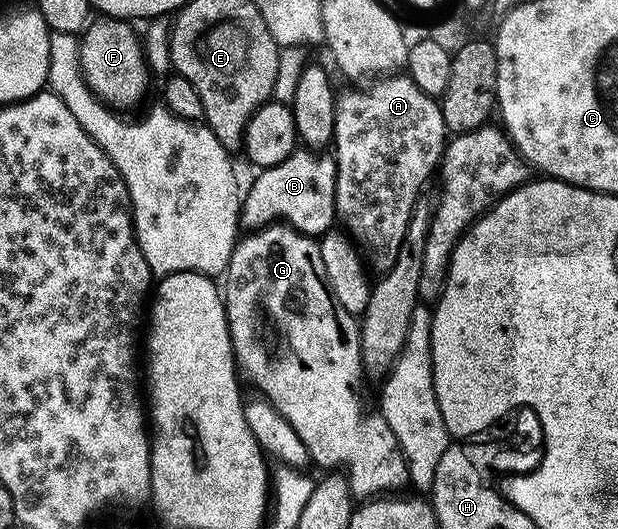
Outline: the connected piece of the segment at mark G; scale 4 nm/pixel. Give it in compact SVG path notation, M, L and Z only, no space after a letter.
M276 223L266 225L264 229L256 229L250 235L243 235L236 240L235 249L231 252L231 263L227 267L225 274L227 280L227 289L225 285L225 304L227 306L227 326L231 332L231 346L235 352L235 364L238 372L244 378L248 377L257 388L260 389L262 400L268 401L279 414L290 423L293 431L301 439L301 443L307 449L307 456L312 462L316 461L319 465L324 465L327 471L335 471L338 465L343 465L346 461L355 461L360 457L361 460L367 461L371 453L363 449L363 445L375 449L375 489L376 494L391 495L396 491L403 491L408 488L411 476L407 470L407 460L403 457L403 449L399 445L397 435L389 427L389 423L381 415L376 416L375 437L363 433L363 409L359 406L359 397L355 394L355 389L359 389L365 382L363 371L363 352L359 346L359 326L356 314L345 311L337 299L337 295L331 289L331 280L329 271L325 271L325 259L321 259L321 251L316 238L307 236L306 233L299 233L286 223Z

